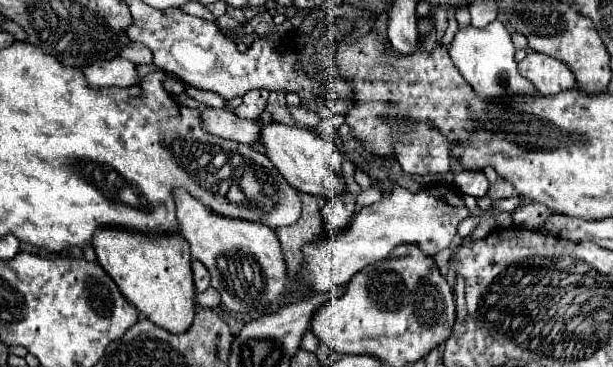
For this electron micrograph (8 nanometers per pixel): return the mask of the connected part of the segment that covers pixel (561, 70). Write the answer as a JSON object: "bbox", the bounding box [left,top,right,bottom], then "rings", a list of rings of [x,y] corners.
{"bbox":[519,51,575,95],"rings":[[[535,51],[519,61],[519,73],[529,79],[541,95],[557,95],[575,87],[575,77],[571,77],[567,65]]]}

